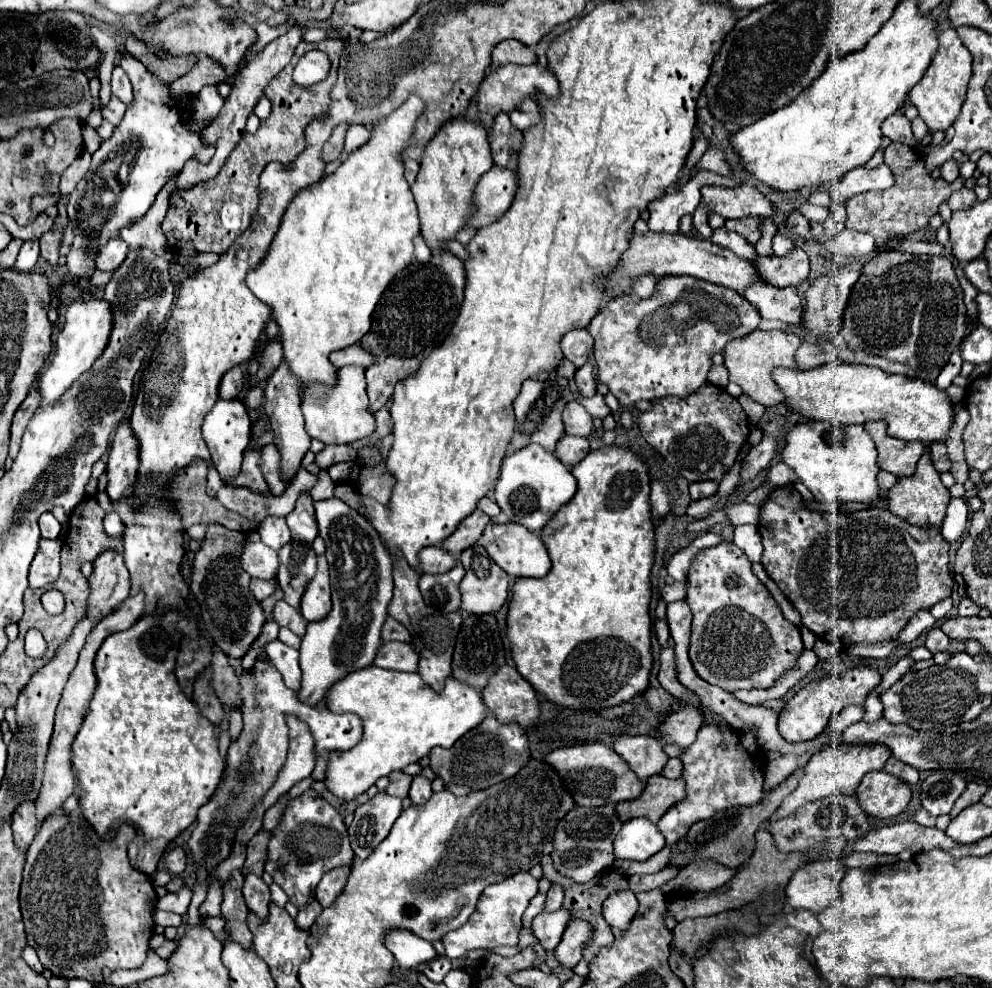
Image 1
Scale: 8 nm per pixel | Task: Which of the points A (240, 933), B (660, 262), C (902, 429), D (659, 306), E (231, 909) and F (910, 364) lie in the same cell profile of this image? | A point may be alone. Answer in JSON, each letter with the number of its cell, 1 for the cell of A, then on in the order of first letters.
{"A":1,"B":2,"C":3,"D":4,"E":1,"F":5}

